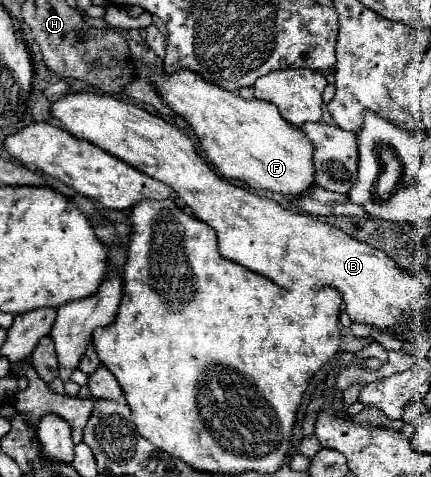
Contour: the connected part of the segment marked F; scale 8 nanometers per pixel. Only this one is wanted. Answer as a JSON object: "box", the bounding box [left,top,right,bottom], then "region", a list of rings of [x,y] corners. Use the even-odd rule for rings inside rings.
{"box":[150,70,316,200],"region":[[[190,70],[180,74],[150,72],[150,82],[154,82],[168,106],[194,128],[208,160],[224,178],[242,180],[254,190],[278,192],[288,200],[300,198],[316,186],[312,142],[298,126],[288,124],[274,104],[244,100],[234,92],[208,84]]]}

